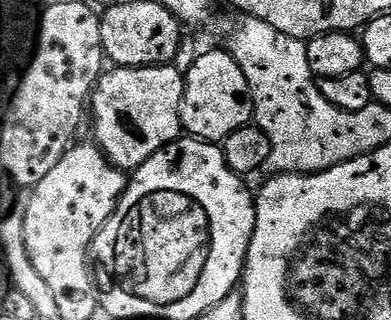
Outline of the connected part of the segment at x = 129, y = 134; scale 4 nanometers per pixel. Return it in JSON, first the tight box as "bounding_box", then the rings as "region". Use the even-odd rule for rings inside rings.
{"bounding_box":[95,64,187,164],"region":[[[125,64],[122,70],[108,71],[107,76],[102,77],[96,91],[95,91],[95,106],[98,106],[98,110],[95,110],[95,118],[97,114],[97,130],[110,142],[113,146],[118,146],[119,149],[125,153],[125,158],[132,164],[140,164],[151,157],[155,152],[159,152],[164,146],[170,146],[172,142],[177,141],[182,137],[183,130],[181,130],[181,110],[183,114],[183,107],[187,102],[187,78],[184,73],[181,74],[176,70],[176,65],[173,64],[158,64],[155,66],[147,66],[144,64]]]}

